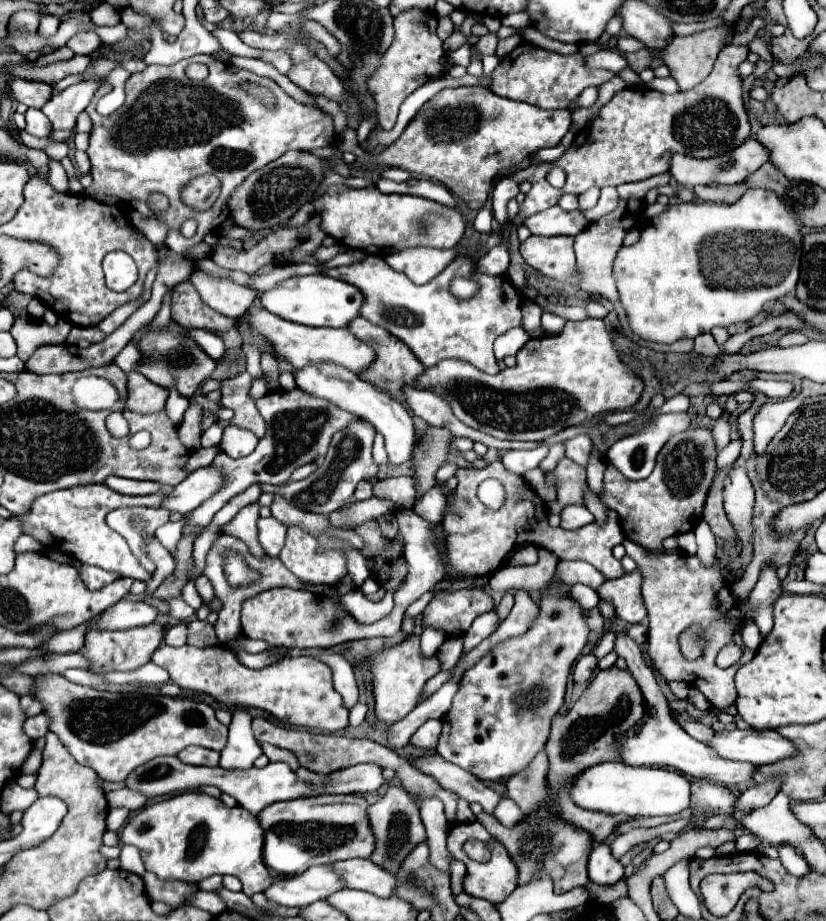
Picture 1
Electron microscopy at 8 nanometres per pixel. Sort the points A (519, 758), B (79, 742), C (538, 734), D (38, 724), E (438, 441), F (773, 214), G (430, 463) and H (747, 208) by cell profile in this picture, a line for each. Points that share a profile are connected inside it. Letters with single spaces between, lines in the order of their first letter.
A C
B
D
E G
F H

